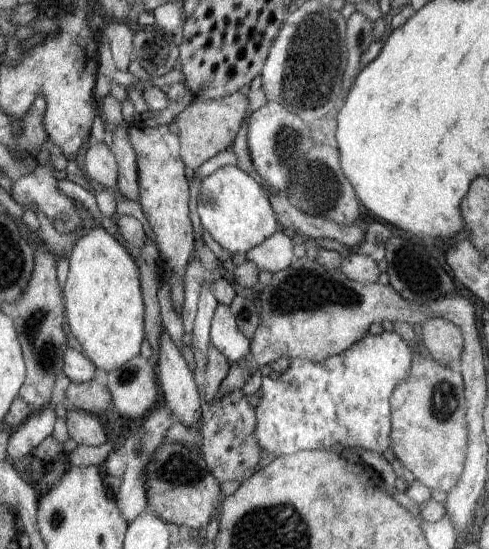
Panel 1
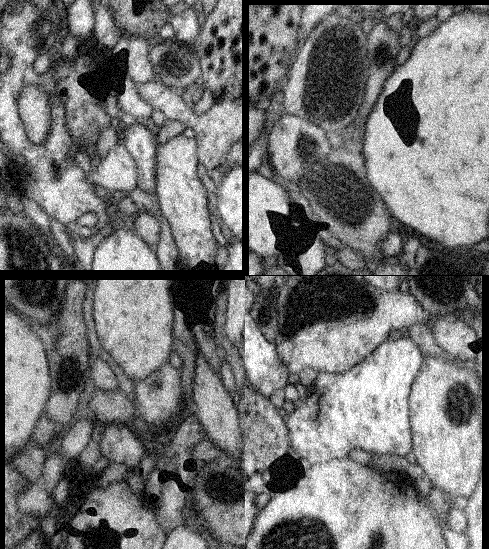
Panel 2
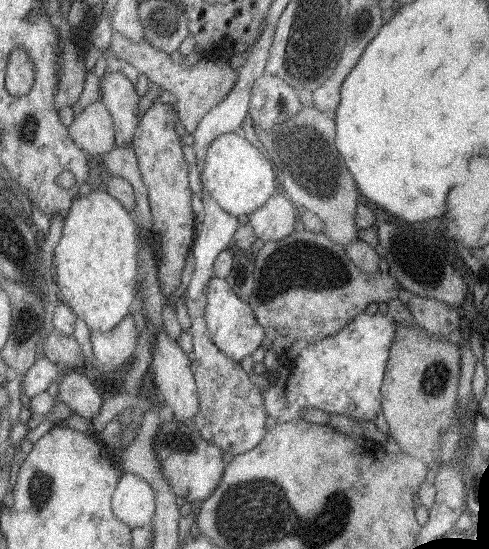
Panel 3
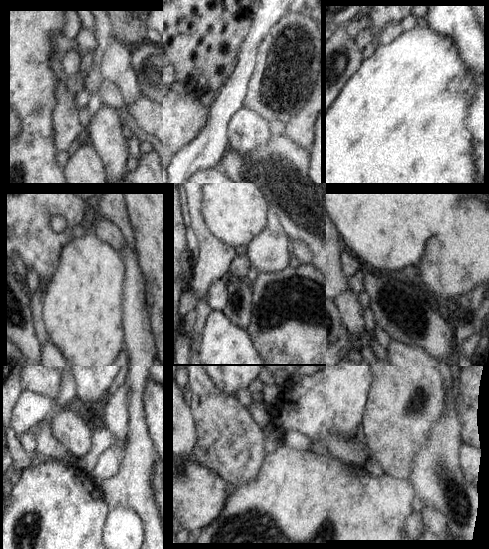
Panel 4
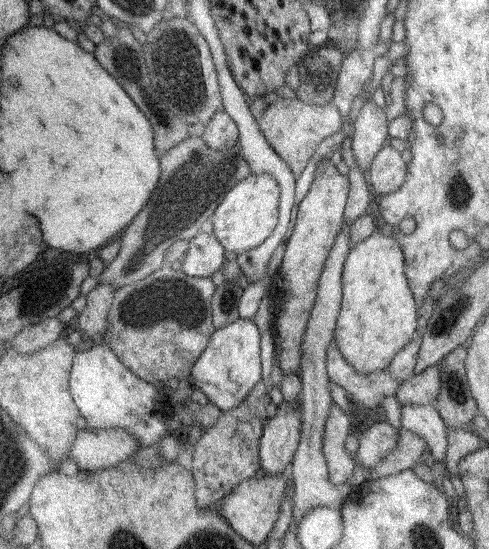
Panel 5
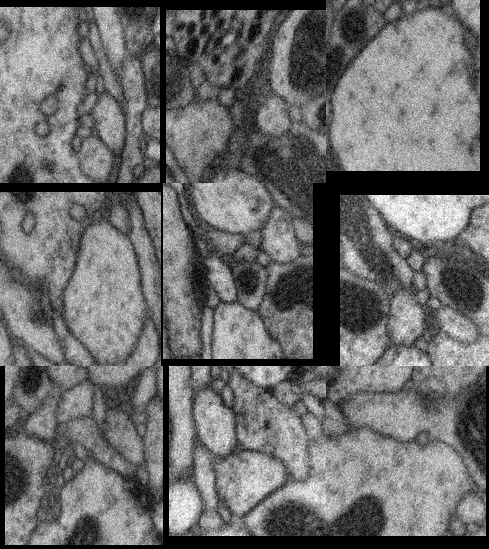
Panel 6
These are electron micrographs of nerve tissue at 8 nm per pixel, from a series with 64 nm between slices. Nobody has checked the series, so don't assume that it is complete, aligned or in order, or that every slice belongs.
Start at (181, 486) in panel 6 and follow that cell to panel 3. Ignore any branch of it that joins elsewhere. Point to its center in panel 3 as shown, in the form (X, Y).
(133, 503)

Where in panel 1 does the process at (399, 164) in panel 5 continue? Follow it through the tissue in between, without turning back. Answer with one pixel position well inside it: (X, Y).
(100, 166)

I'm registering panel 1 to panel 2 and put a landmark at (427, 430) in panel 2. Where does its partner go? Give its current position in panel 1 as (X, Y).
(408, 424)

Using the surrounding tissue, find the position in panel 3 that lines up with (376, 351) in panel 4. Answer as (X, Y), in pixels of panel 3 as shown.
(392, 306)

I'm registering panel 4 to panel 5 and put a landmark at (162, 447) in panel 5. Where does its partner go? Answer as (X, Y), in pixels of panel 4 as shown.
(297, 437)

